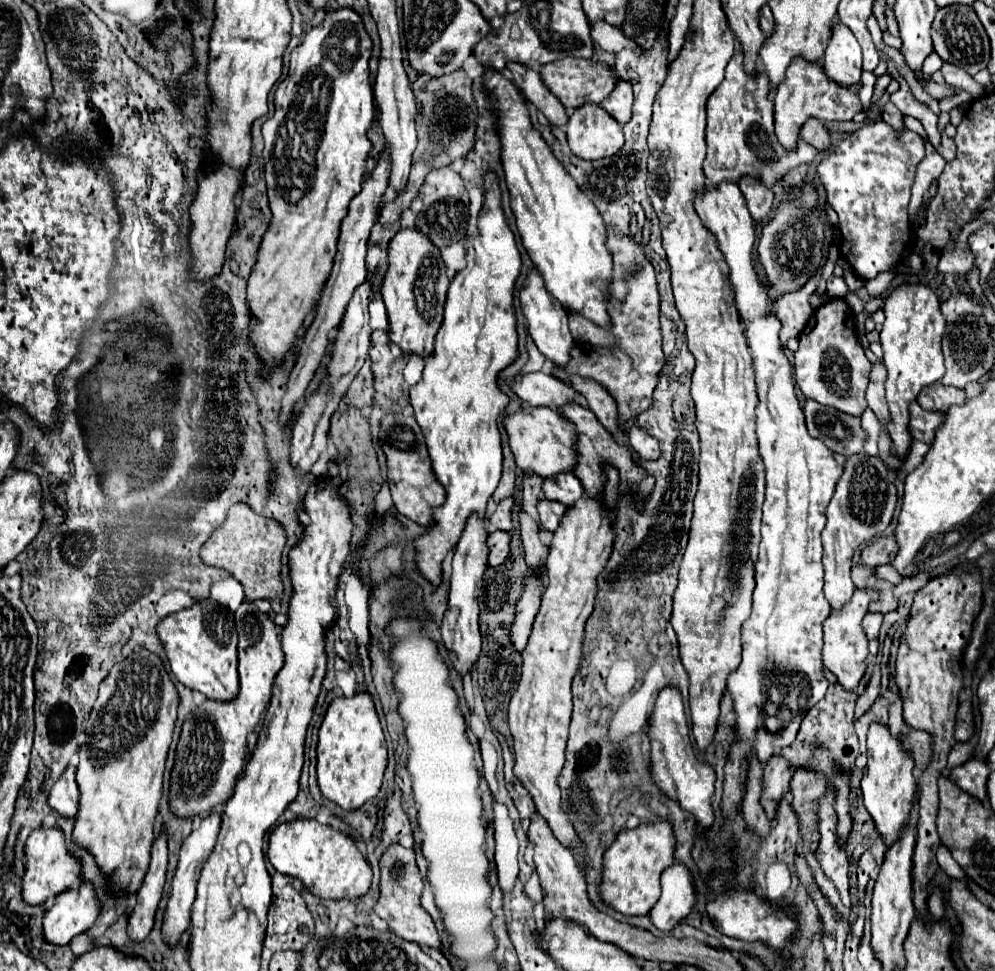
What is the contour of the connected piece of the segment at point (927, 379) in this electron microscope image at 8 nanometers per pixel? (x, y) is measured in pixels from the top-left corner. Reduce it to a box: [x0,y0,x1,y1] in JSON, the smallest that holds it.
[880,285,944,459]

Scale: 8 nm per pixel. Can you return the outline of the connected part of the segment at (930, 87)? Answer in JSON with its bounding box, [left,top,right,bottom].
[924,79,954,99]

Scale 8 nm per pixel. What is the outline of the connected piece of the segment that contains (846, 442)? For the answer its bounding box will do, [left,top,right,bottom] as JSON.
[804,399,864,457]

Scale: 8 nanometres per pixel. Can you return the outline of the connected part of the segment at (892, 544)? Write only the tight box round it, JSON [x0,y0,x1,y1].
[860,537,896,567]

